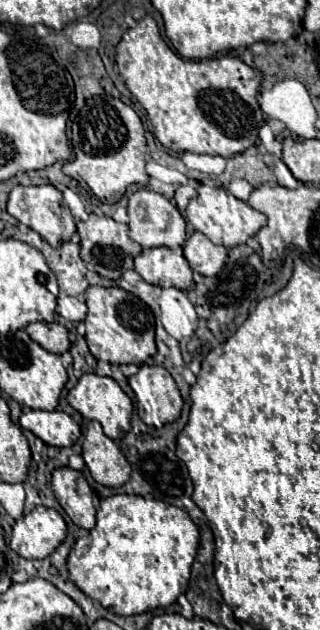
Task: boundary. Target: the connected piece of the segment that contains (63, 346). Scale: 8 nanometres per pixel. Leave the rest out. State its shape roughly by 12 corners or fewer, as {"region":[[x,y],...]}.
{"region":[[30,323],[26,333],[50,353],[70,349],[58,323]]}

